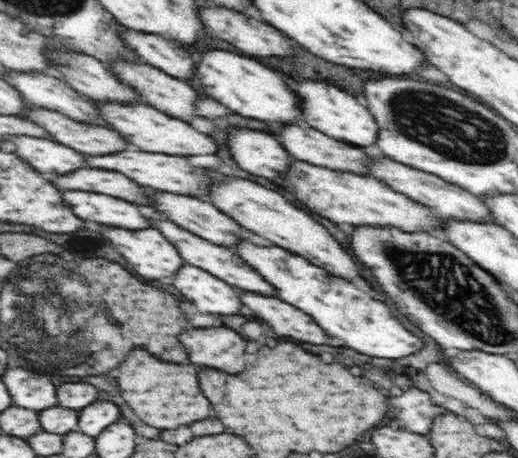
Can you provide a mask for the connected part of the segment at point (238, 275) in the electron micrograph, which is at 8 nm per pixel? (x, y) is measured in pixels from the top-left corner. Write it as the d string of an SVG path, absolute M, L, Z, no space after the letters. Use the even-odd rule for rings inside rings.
M158 221L156 227L164 233L166 239L170 239L172 245L176 245L178 253L182 255L184 261L216 275L218 279L226 281L228 285L234 285L238 289L244 289L244 291L254 291L254 293L262 293L262 295L268 295L268 297L274 297L274 289L270 289L270 285L266 285L266 281L262 281L262 277L258 277L258 273L254 273L254 269L246 269L246 265L242 265L242 261L238 261L238 257L234 257L234 249L226 249L226 246L220 247L215 243L210 243L206 239L200 239L200 237L194 237L192 233L186 233L186 229L174 225L172 221Z

